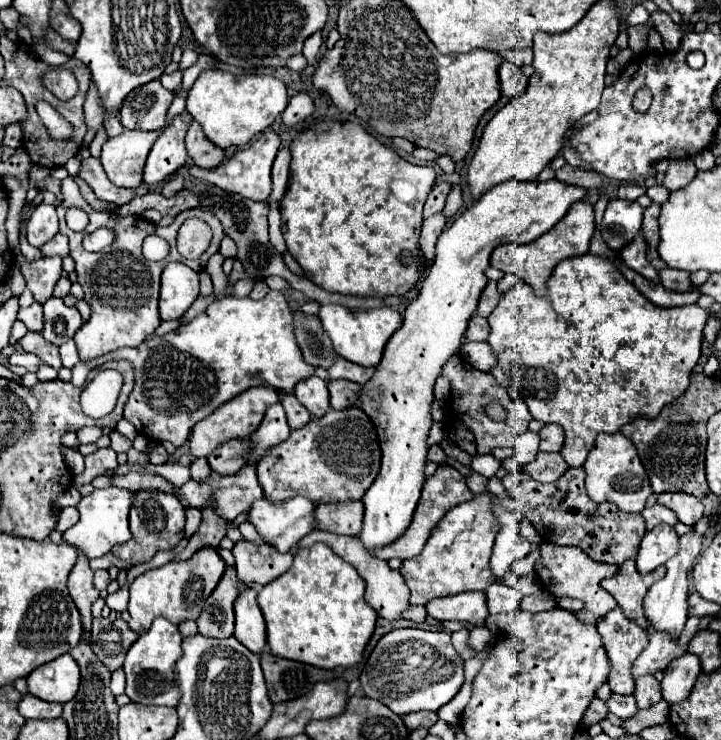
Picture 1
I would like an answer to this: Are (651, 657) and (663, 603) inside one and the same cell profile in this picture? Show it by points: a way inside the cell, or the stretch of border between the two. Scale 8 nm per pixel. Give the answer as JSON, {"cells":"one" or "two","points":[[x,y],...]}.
{"cells":"two","points":[[649,633],[666,633],[674,642],[677,642],[679,635],[681,635],[685,628],[688,616]]}

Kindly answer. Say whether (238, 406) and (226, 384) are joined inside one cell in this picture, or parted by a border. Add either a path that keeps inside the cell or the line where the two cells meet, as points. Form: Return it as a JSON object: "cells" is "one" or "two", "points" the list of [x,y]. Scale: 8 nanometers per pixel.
{"cells":"two","points":[[211,414],[215,409],[233,399],[233,397],[237,397],[239,393],[244,393],[251,387],[259,386]]}

